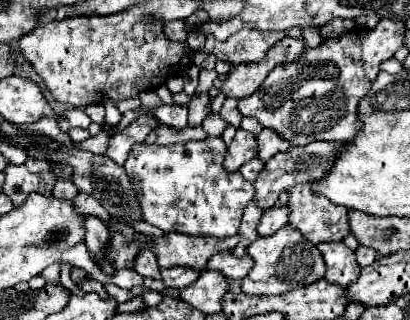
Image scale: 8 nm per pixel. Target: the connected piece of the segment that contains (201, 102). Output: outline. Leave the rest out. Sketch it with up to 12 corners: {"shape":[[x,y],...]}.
{"shape":[[201,95],[189,103],[189,127],[201,125],[209,97]]}

